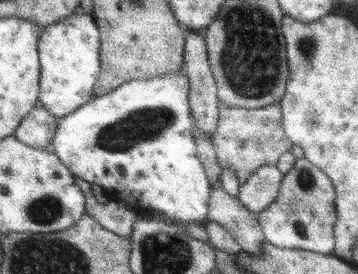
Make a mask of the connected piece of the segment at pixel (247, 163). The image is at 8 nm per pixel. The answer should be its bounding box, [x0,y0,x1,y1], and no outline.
[210,103,293,185]

